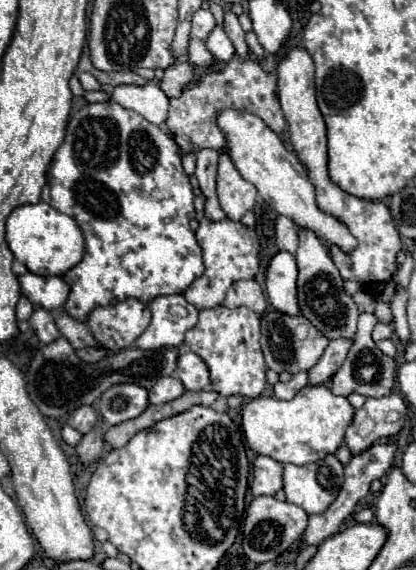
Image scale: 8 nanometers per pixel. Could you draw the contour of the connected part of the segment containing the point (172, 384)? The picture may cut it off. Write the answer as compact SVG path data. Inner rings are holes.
M164 377L164 379L158 379L156 385L148 391L148 401L152 405L162 405L178 399L182 393L184 393L184 385L180 383L180 379Z

